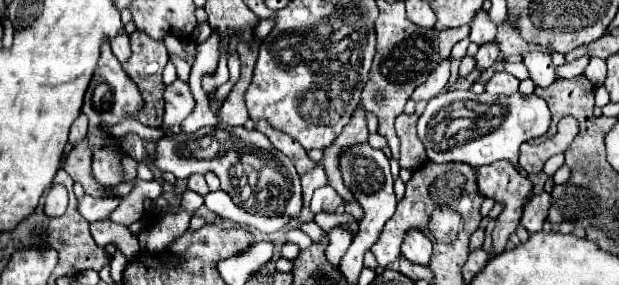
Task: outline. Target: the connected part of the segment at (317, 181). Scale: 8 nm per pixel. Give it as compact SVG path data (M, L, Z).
M319 162L311 172L303 174L301 176L301 186L303 186L303 204L307 206L311 202L311 194L315 188L327 184L327 176L325 176L325 170L323 170L323 164Z

